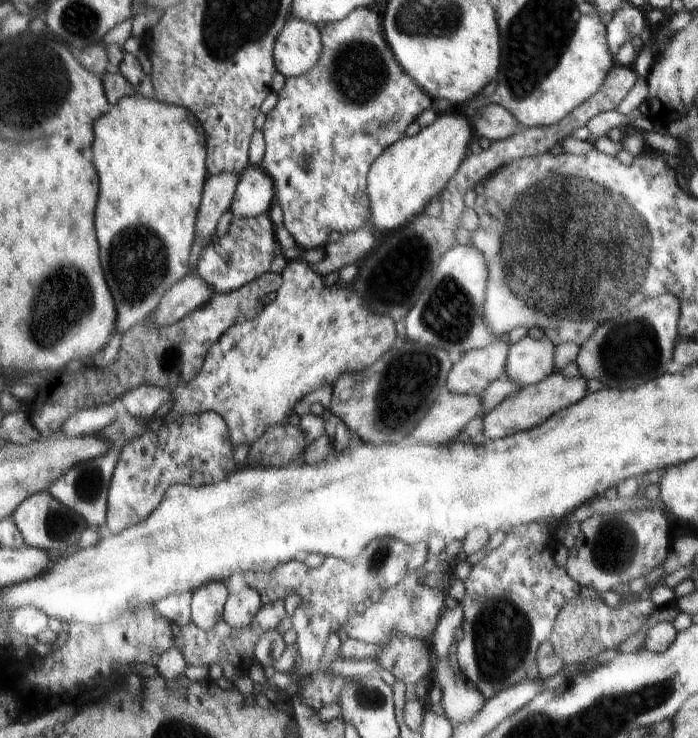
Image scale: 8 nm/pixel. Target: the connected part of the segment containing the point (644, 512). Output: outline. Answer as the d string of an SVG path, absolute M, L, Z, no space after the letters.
M640 508L624 512L600 514L581 522L576 542L569 549L566 574L597 592L614 591L623 583L649 574L660 566L672 549L675 538L668 516L658 508Z

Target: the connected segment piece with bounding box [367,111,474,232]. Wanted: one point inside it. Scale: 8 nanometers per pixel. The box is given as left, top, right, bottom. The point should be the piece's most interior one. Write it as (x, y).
(401, 182)

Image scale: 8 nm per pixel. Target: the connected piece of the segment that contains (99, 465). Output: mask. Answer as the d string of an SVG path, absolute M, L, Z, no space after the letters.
M110 445L102 456L77 464L68 470L66 476L54 480L47 492L58 500L64 507L70 508L75 514L80 515L86 526L93 530L106 528L106 501L110 480L114 474L114 468L118 464L121 451Z

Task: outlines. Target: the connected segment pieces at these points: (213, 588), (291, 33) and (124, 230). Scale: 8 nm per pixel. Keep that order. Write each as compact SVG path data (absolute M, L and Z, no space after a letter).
M206 583L192 593L190 616L200 630L210 630L222 620L228 588L224 583Z
M287 17L282 32L274 44L273 57L277 72L295 77L310 72L322 56L321 27Z
M140 94L120 98L109 111L94 120L94 168L100 178L100 194L94 210L100 264L116 302L116 330L126 332L154 312L164 293L191 274L190 252L196 238L196 216L202 202L206 170L207 135L190 110L148 100Z

